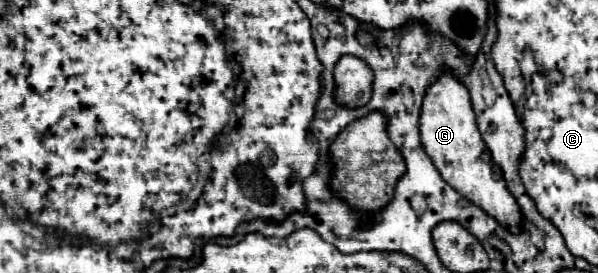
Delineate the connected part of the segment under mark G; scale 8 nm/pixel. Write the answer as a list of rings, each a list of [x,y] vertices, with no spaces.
[[[450,70],[440,74],[436,82],[426,88],[420,110],[420,136],[426,154],[432,158],[442,178],[456,192],[480,206],[512,232],[518,232],[522,228],[522,212],[514,196],[508,192],[506,182],[494,176],[494,162],[478,132],[476,116],[470,104],[470,92]]]

